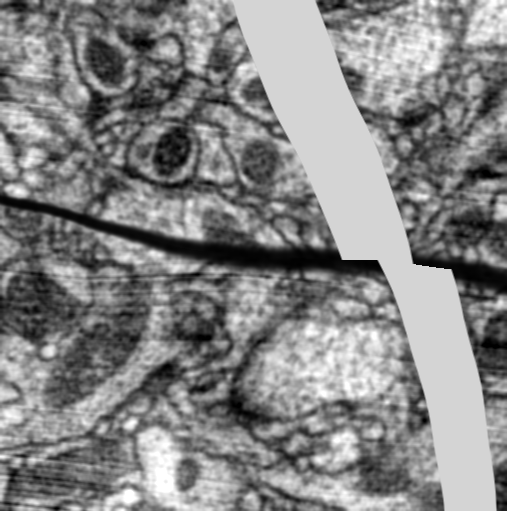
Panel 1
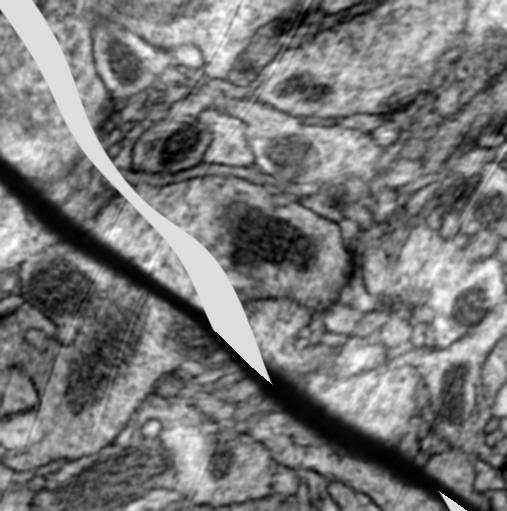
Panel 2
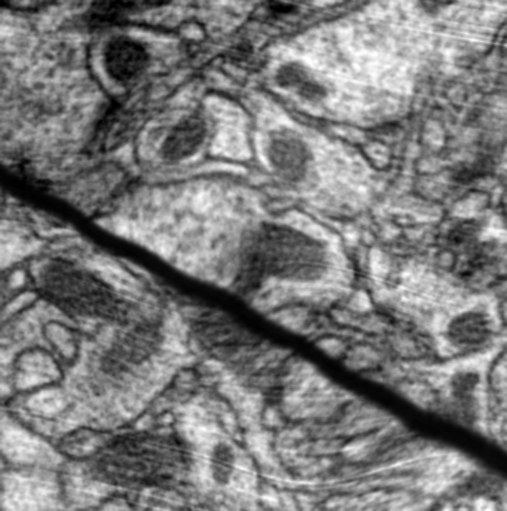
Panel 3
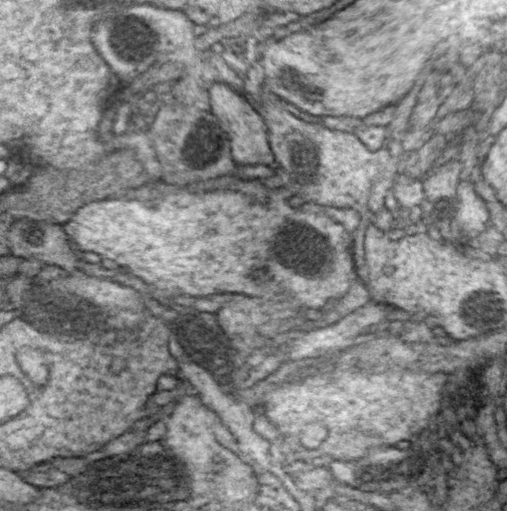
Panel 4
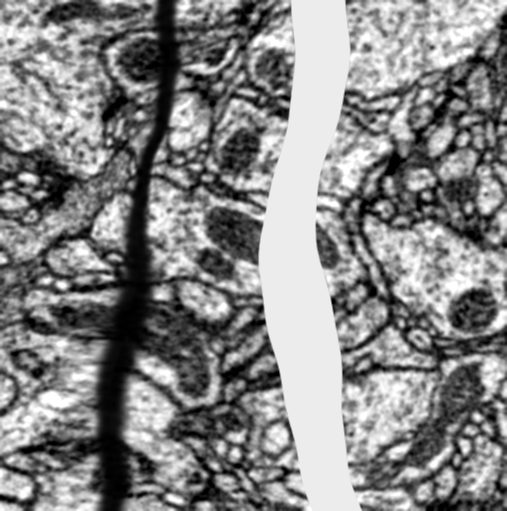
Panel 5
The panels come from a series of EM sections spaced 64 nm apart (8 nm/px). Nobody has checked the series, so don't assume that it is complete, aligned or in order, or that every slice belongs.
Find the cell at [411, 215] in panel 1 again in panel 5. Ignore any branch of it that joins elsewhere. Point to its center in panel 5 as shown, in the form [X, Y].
[384, 208]

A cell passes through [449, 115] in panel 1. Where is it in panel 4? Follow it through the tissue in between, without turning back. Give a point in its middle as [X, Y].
[421, 116]

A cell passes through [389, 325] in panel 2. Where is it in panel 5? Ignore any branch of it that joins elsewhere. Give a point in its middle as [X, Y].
[422, 339]

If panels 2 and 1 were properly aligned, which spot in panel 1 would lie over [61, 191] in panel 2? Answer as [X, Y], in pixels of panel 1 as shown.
[68, 165]

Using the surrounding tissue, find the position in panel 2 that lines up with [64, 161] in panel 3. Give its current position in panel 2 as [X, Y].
[52, 186]

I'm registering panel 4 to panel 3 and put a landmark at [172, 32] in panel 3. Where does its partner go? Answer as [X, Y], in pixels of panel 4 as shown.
[176, 11]

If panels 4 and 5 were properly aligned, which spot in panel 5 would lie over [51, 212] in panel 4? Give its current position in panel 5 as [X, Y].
[79, 218]

